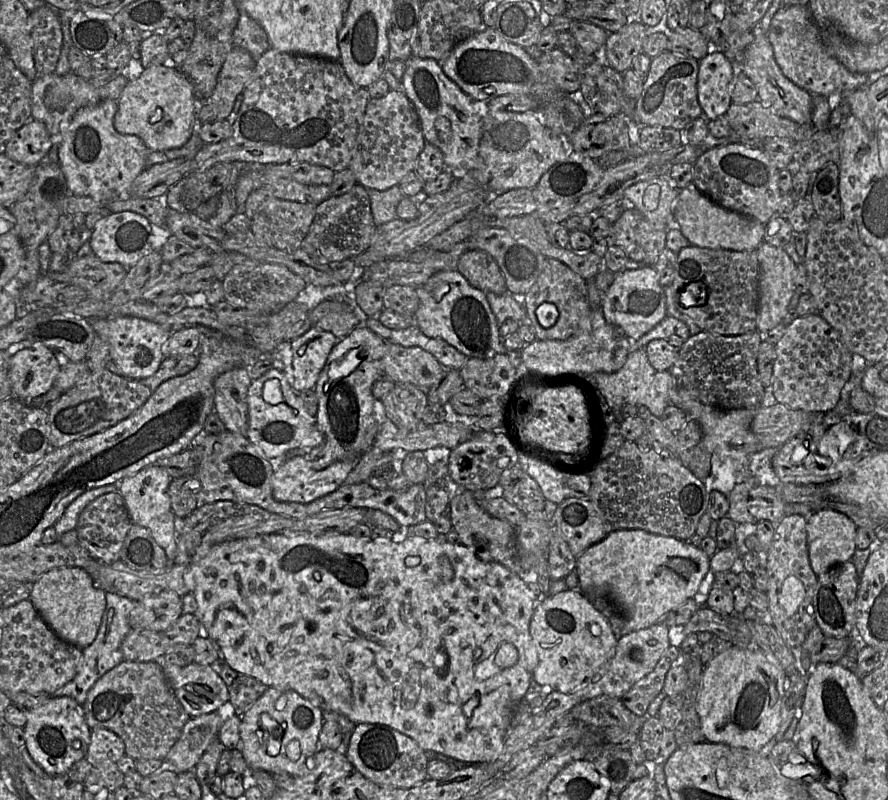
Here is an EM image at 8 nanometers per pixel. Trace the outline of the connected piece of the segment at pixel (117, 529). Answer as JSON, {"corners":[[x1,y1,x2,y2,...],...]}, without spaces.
{"corners":[[118,491,105,493,88,504,79,515,76,526,77,543,95,559,104,564,111,564,120,560,124,540,131,524,121,494]]}

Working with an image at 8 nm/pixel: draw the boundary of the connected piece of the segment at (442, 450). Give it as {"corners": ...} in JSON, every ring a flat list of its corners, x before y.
{"corners":[[443,446,423,451,428,463,428,472,424,481,426,490,426,520,434,523,449,512,449,503,453,495,461,490,452,480,448,469,448,457,451,449]]}

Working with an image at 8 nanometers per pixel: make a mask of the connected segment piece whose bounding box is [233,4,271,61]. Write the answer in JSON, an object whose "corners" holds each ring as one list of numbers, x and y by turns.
{"corners":[[239,4,239,19,233,32,233,44,240,47,256,61,271,46,264,28,254,20]]}

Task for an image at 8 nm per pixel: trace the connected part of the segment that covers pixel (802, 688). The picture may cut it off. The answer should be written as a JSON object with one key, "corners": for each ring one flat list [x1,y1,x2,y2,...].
{"corners":[[798,672,786,678,785,696,781,707,781,723,777,734,761,750,762,756,770,757,771,750,781,740,795,717,796,710,802,709,806,693,808,678,804,678]]}

